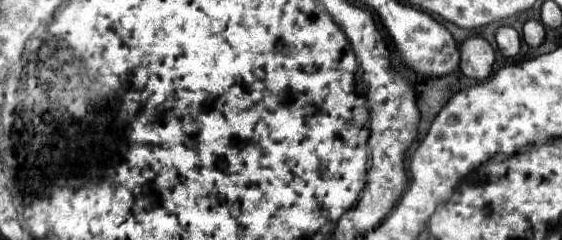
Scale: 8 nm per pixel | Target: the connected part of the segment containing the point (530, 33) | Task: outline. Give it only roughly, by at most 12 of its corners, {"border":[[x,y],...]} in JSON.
{"border":[[526,20],[524,42],[532,48],[544,42],[544,26],[538,20]]}

